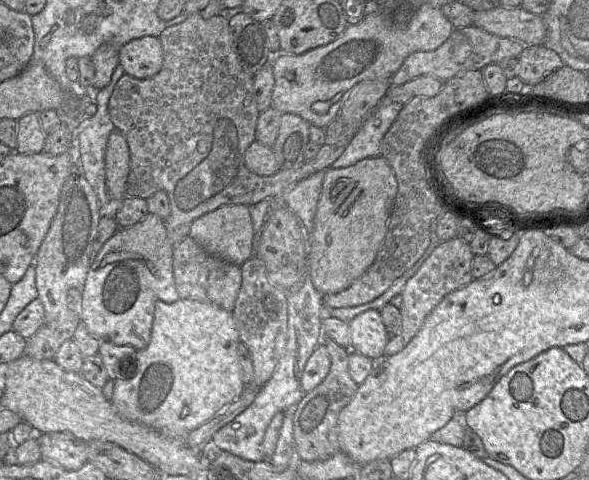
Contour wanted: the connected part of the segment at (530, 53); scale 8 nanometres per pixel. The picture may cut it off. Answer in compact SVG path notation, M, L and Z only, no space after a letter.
M542 45L526 46L518 56L517 77L526 86L534 86L564 65L560 56Z

